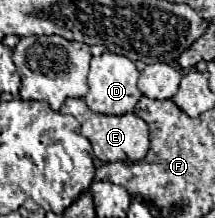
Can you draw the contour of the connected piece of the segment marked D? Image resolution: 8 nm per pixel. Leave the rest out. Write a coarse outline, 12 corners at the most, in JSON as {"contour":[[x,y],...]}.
{"contour":[[113,52],[93,56],[85,102],[127,114],[143,96],[139,70]]}

